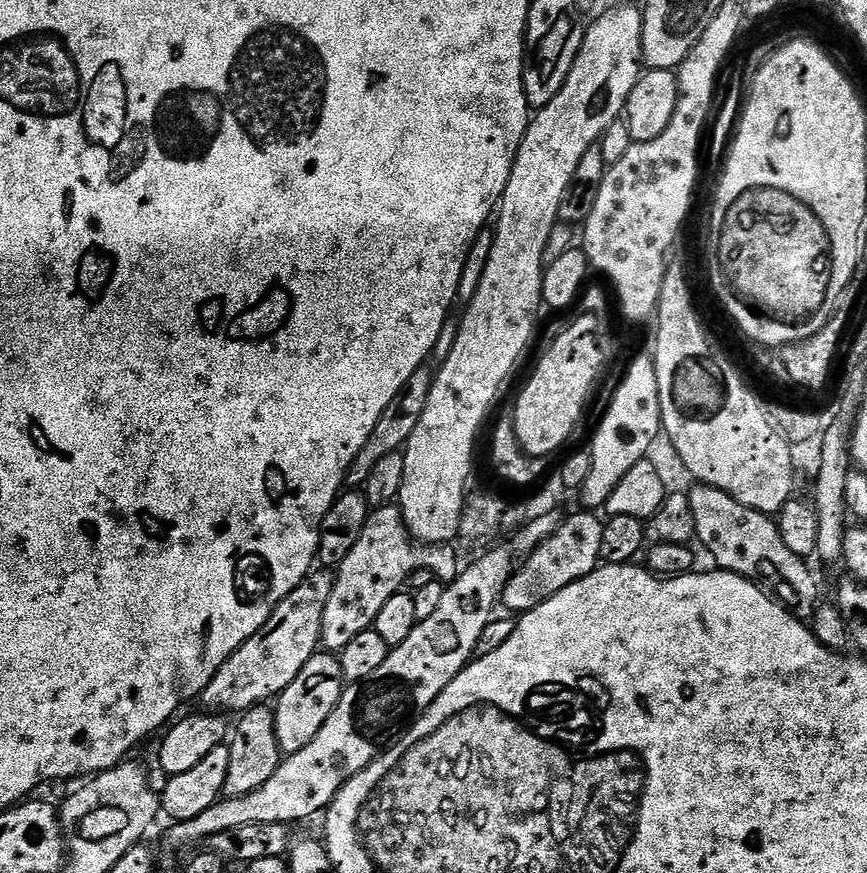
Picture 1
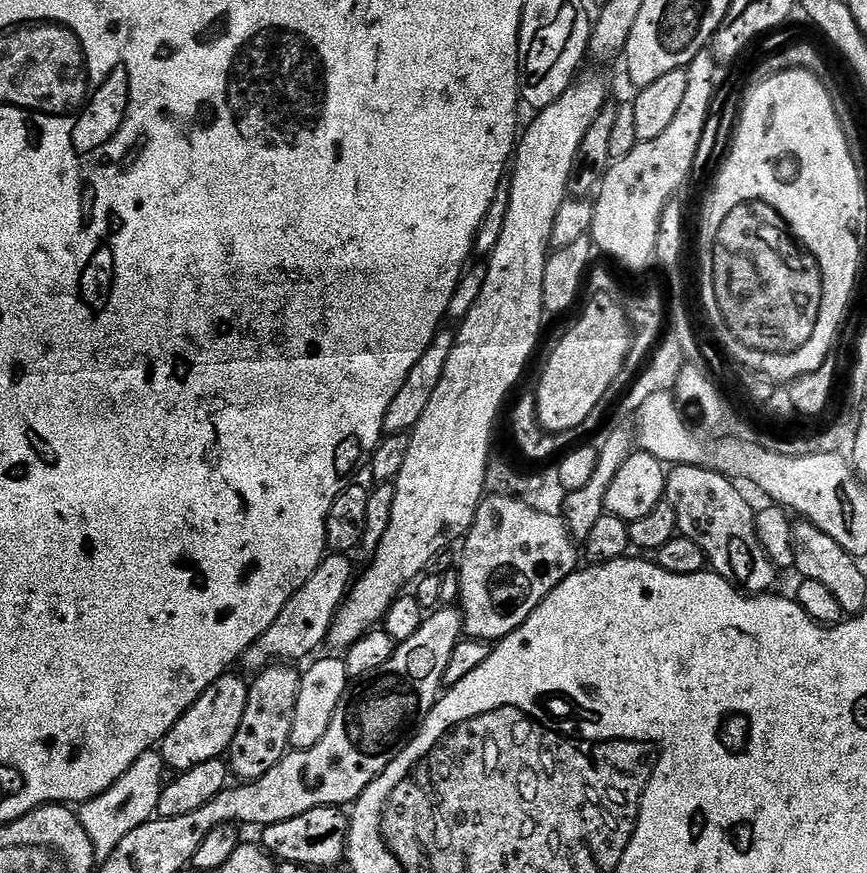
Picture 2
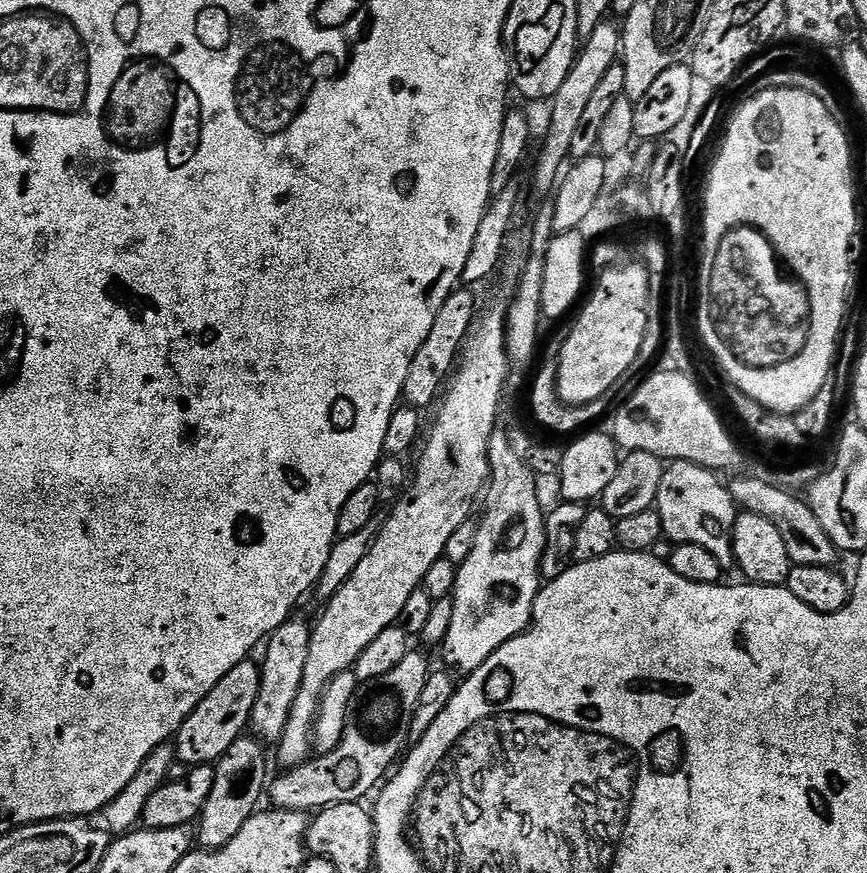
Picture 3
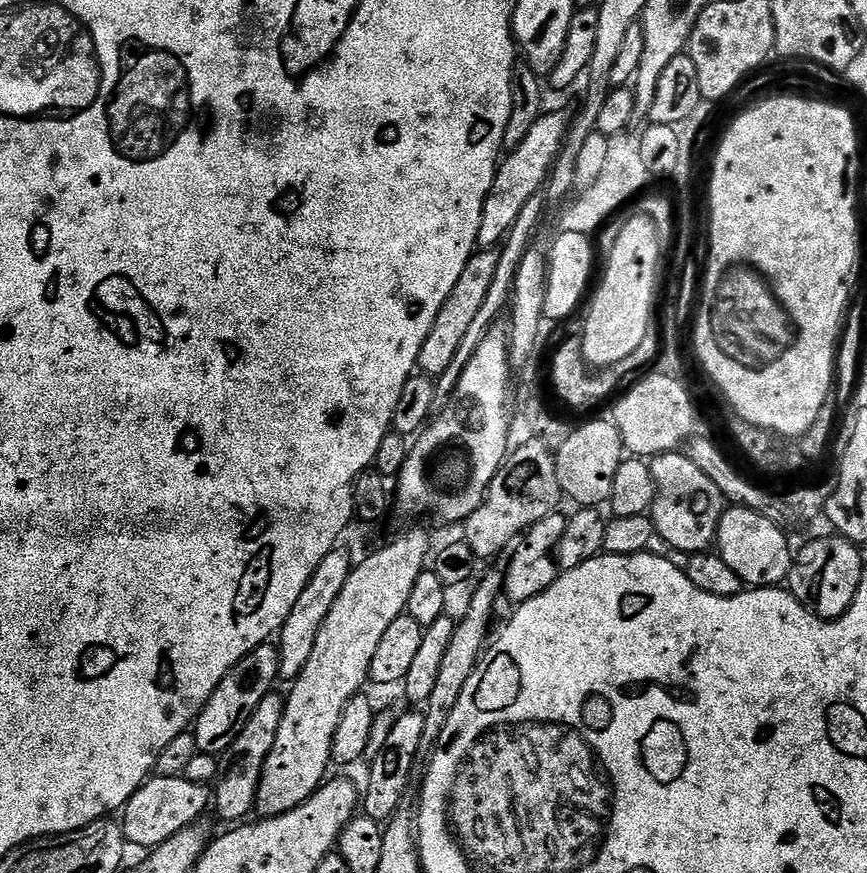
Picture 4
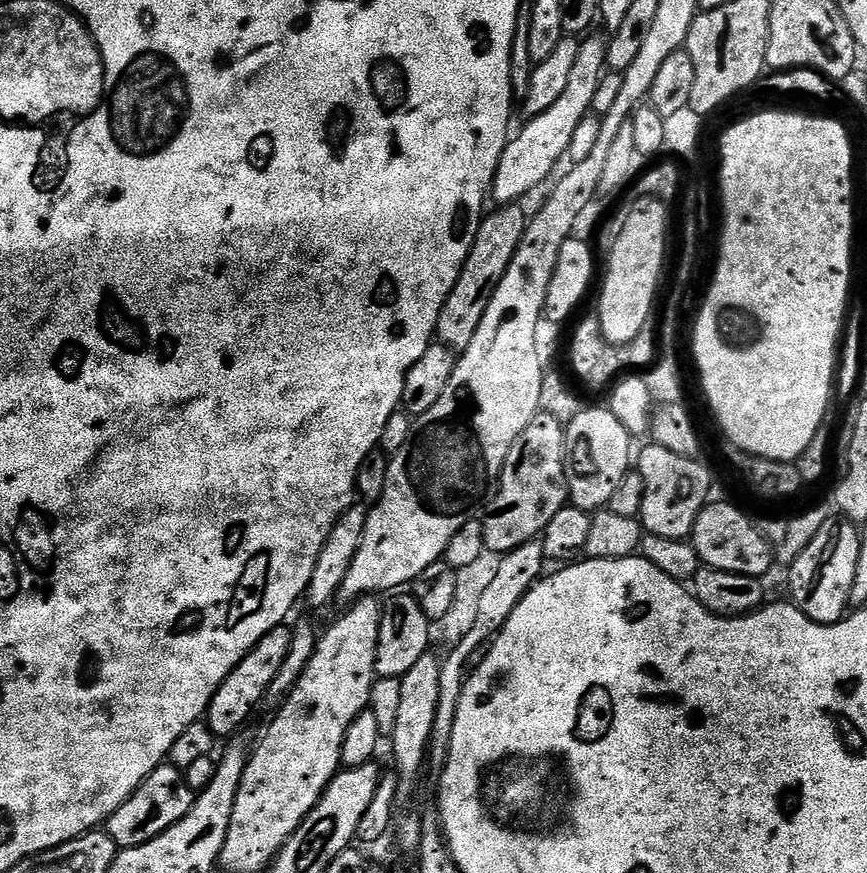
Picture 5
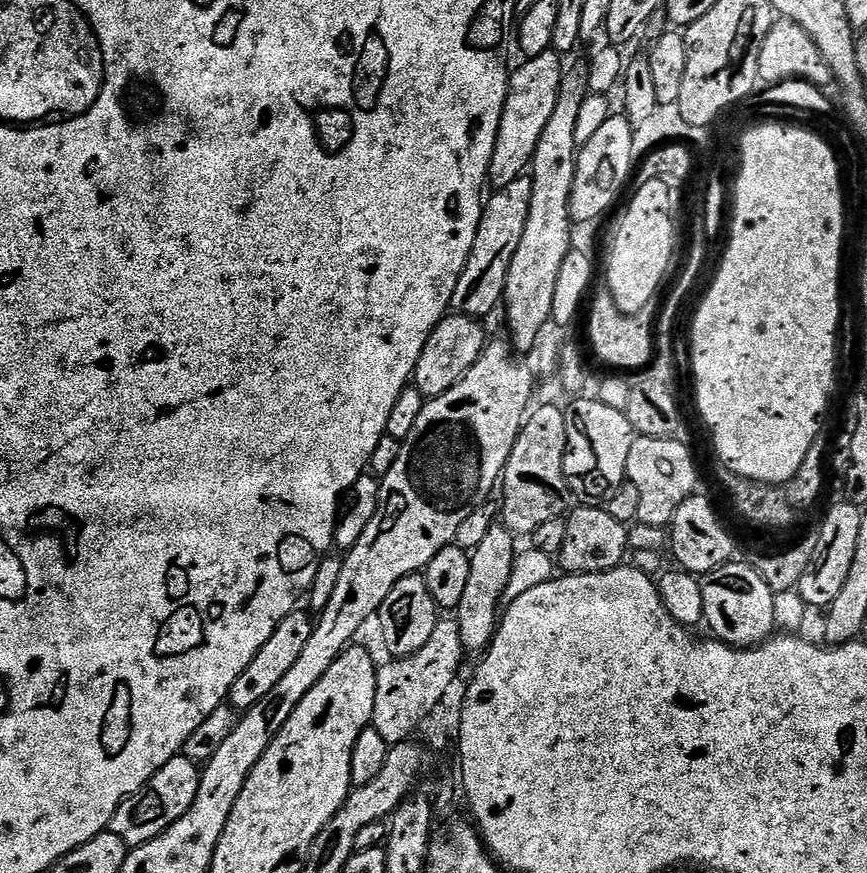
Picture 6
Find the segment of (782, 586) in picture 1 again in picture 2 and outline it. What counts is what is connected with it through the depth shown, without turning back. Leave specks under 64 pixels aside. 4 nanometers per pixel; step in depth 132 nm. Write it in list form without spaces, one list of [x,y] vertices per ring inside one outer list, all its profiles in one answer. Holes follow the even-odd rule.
[[[677,464],[668,472],[668,485],[664,491],[670,506],[674,506],[674,514],[678,514],[679,535],[690,538],[690,542],[698,542],[706,554],[711,571],[716,572],[724,580],[729,580],[737,588],[748,594],[768,594],[776,584],[778,570],[774,562],[762,550],[756,529],[756,512],[748,505],[748,500],[736,488],[729,477],[722,472],[712,472],[709,468],[699,468],[689,464]]]

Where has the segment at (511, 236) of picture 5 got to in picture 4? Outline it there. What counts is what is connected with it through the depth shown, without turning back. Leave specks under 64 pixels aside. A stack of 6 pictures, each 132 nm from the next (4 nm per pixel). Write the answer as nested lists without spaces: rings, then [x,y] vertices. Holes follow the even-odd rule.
[[[477,250],[472,253],[470,262],[466,262],[466,270],[462,270],[462,278],[458,278],[458,286],[450,290],[450,298],[446,298],[442,310],[438,310],[438,318],[434,318],[434,330],[426,334],[426,342],[422,342],[422,350],[418,354],[417,369],[429,378],[442,376],[449,369],[458,346],[464,340],[465,333],[477,317],[490,286],[494,283],[494,274],[498,271],[499,251]]]

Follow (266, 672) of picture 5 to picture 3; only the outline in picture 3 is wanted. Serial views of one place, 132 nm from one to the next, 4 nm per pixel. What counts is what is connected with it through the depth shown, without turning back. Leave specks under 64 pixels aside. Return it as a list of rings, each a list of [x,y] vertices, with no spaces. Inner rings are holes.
[[[249,658],[242,661],[186,718],[186,722],[181,726],[179,732],[174,737],[174,747],[179,763],[187,766],[212,766],[216,761],[234,746],[234,742],[239,736],[245,735],[246,729],[252,723],[252,711],[254,702],[258,699],[260,689],[260,669],[259,663],[255,664],[255,659]]]

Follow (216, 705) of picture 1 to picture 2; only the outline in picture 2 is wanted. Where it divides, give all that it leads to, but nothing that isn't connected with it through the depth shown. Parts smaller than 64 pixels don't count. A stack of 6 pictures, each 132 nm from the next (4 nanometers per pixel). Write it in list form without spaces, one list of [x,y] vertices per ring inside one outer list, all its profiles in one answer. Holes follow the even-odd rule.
[[[328,554],[306,578],[306,582],[282,606],[282,614],[274,618],[274,626],[266,630],[255,642],[248,647],[247,652],[242,657],[242,664],[249,668],[252,674],[257,674],[267,668],[270,662],[296,662],[292,660],[307,661],[313,655],[312,651],[321,643],[328,639],[328,631],[336,617],[344,599],[348,596],[348,590],[354,583],[354,572],[352,576],[352,564],[347,555]],[[309,655],[309,656],[308,656]],[[308,656],[308,657],[307,657]]]

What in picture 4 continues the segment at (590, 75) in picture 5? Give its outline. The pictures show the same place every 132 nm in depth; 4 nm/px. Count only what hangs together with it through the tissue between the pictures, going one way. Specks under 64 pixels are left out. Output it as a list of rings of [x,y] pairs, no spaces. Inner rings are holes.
[[[545,111],[538,118],[538,122],[534,122],[530,134],[522,138],[522,146],[511,149],[503,157],[502,163],[496,169],[496,177],[490,186],[486,202],[482,206],[482,226],[476,239],[481,249],[492,250],[503,245],[514,222],[518,222],[518,214],[525,208],[526,202],[541,195],[542,189],[548,183],[548,175],[560,156],[569,127],[569,117],[564,117],[560,112]]]

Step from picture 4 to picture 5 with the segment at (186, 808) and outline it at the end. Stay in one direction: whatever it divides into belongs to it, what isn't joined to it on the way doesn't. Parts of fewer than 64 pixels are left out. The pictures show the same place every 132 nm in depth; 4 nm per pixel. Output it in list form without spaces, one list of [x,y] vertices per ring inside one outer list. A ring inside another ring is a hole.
[[[165,762],[138,785],[136,793],[106,822],[107,834],[116,843],[117,849],[137,848],[158,838],[192,809],[194,791],[184,781],[184,776],[181,769]]]

